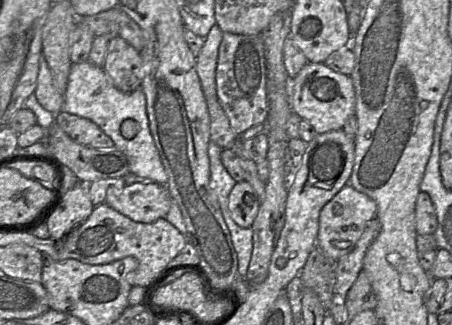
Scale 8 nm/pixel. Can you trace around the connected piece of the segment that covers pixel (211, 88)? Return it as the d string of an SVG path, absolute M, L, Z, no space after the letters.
M215 24L206 36L204 45L196 57L197 75L206 100L208 98L218 98L216 91L216 68L222 37L222 30Z

